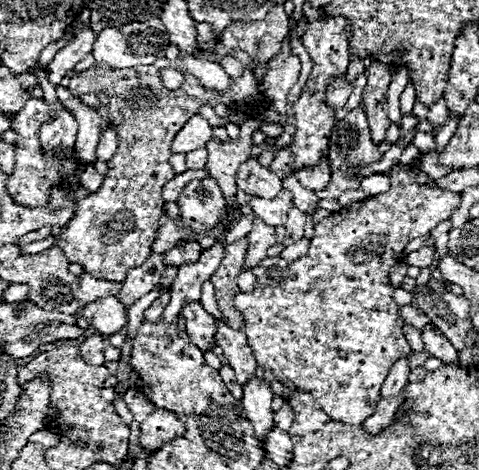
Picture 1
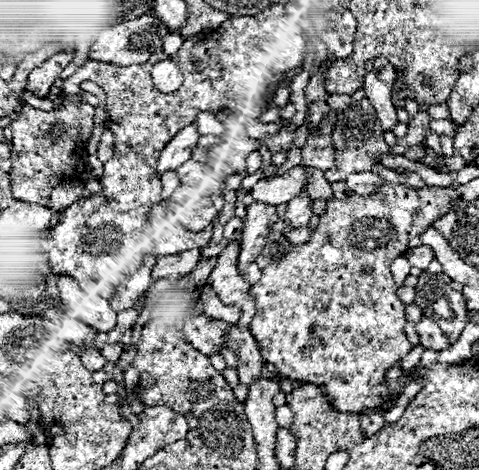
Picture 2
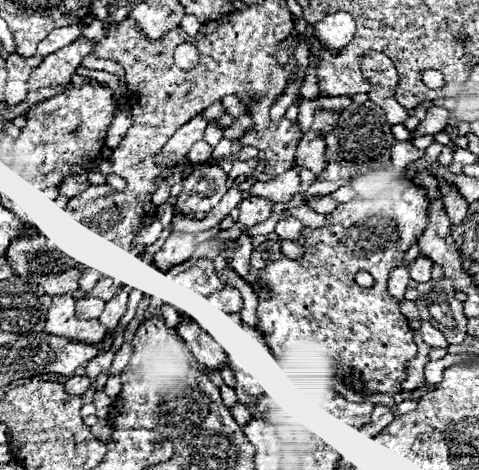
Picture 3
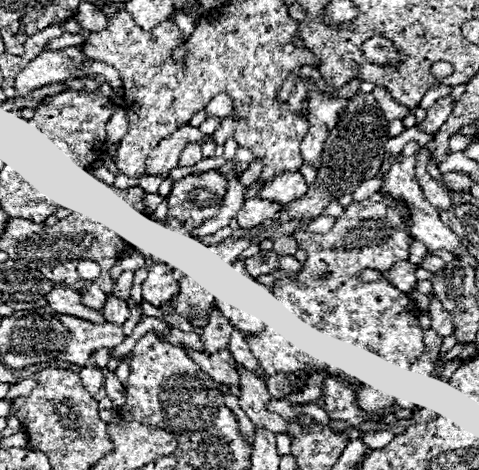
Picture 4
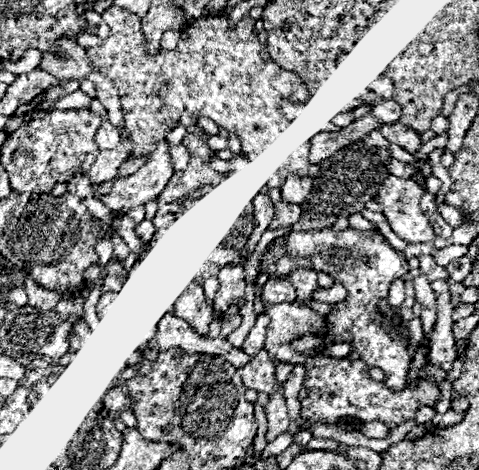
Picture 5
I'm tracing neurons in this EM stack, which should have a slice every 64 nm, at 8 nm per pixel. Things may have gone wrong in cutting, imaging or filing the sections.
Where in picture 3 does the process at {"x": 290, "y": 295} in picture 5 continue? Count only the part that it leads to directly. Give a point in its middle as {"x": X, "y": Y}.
{"x": 268, "y": 252}

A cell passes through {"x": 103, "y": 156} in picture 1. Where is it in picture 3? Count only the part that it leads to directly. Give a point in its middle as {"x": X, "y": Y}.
{"x": 121, "y": 123}

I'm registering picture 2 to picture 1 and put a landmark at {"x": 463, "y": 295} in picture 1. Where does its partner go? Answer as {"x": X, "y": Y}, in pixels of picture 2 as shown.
{"x": 462, "y": 293}

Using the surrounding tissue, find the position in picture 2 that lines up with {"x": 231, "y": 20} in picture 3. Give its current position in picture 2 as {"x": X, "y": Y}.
{"x": 216, "y": 34}

